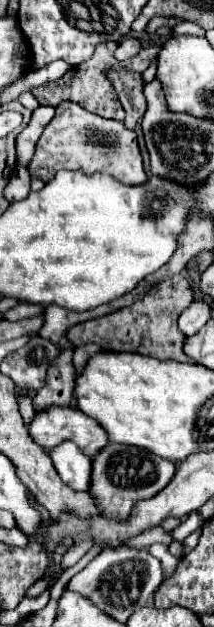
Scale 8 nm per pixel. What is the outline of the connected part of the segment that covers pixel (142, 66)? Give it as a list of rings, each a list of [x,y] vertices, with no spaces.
[[[103,41],[97,45],[93,57],[89,61],[83,61],[81,65],[75,65],[73,71],[65,73],[61,79],[53,81],[53,83],[45,83],[45,85],[39,85],[39,87],[33,87],[31,93],[35,95],[35,99],[41,103],[41,105],[51,105],[55,107],[57,103],[69,99],[69,101],[75,101],[77,105],[81,105],[83,109],[95,113],[95,115],[101,115],[101,117],[107,117],[107,119],[123,119],[125,117],[125,111],[123,107],[119,105],[119,99],[115,95],[115,89],[113,89],[113,83],[109,81],[109,77],[105,75],[105,71],[109,69],[127,69],[127,71],[145,71],[149,67],[149,61],[159,53],[159,47],[143,47],[135,57],[127,59],[127,61],[117,61],[115,55],[113,55],[113,41]]]

